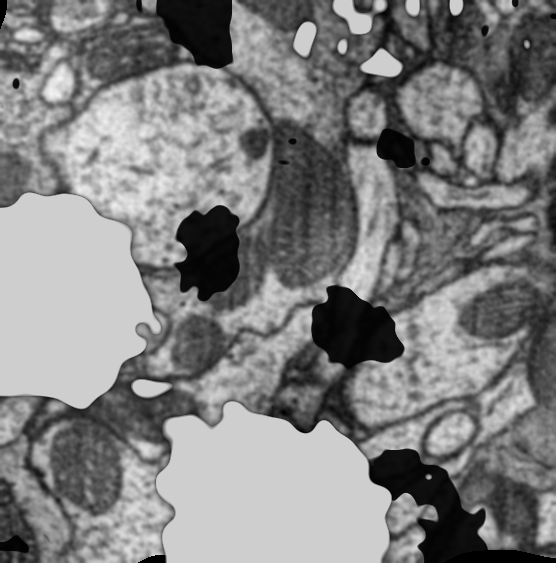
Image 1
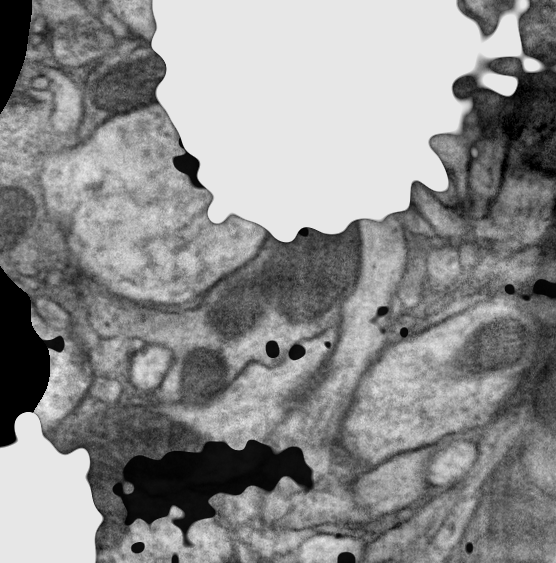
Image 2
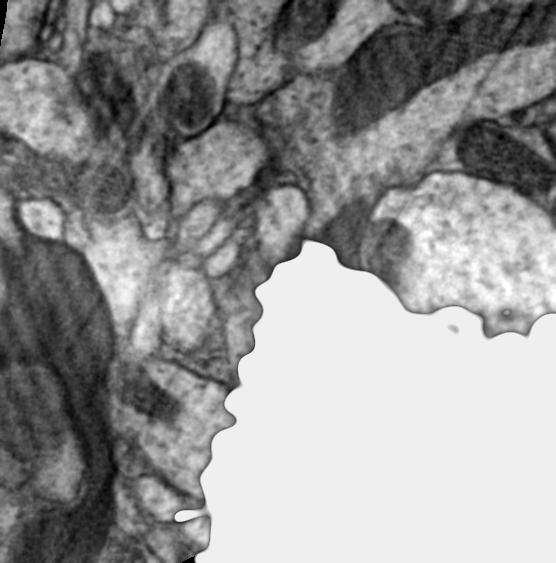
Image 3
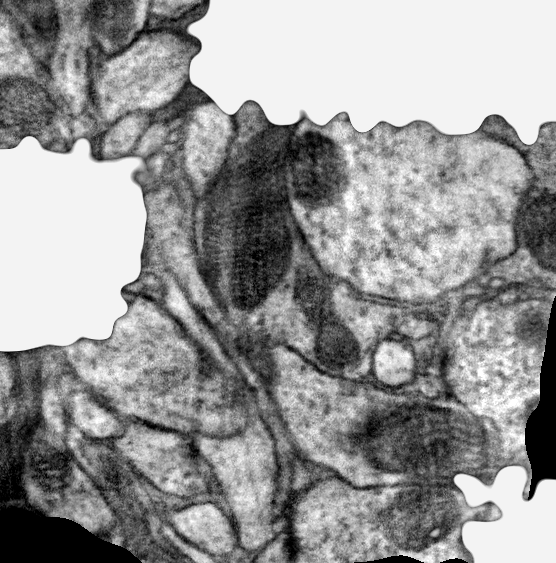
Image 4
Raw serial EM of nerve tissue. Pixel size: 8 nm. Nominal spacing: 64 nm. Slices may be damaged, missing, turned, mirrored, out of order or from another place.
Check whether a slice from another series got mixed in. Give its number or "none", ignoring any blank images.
none

